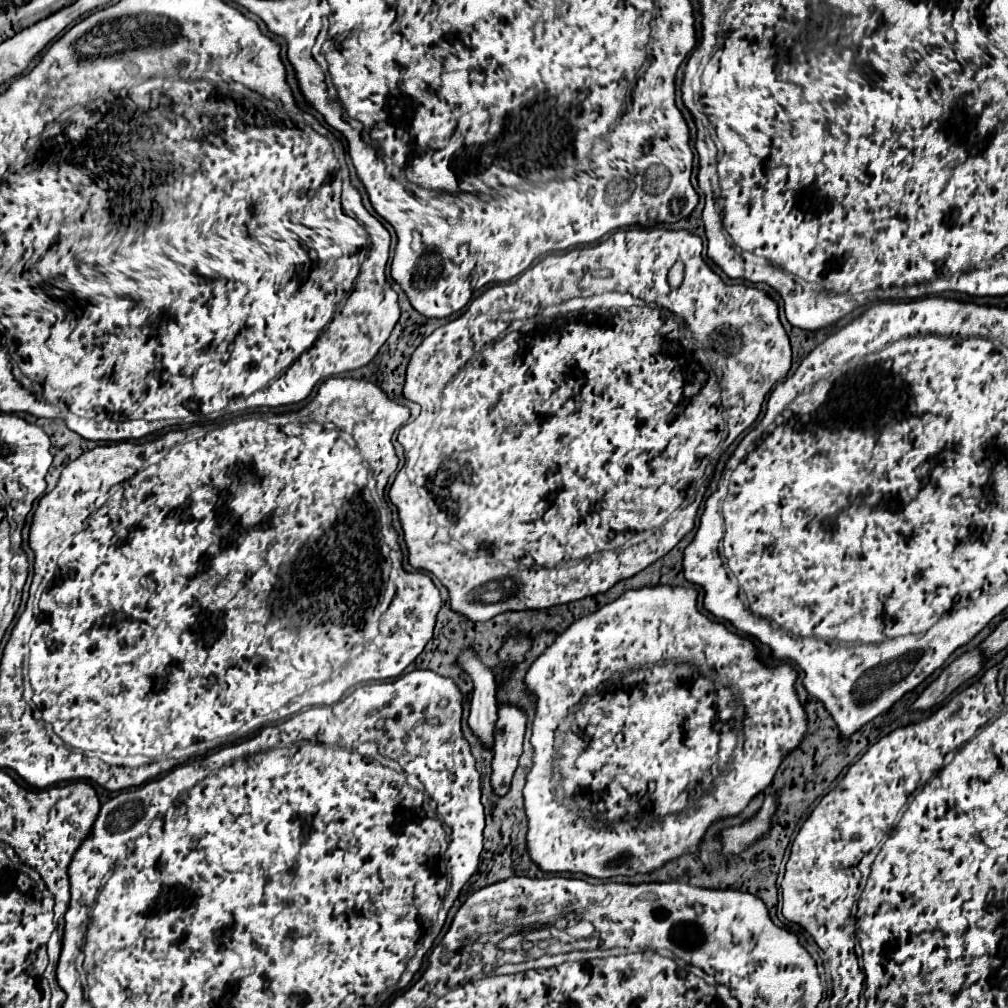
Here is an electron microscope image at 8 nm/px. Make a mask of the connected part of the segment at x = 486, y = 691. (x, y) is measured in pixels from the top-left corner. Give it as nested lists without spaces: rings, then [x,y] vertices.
[[[473,650],[463,652],[459,658],[463,670],[467,670],[475,682],[473,700],[471,700],[471,714],[469,714],[469,728],[481,740],[481,744],[491,750],[493,748],[493,732],[497,722],[497,700],[495,700],[495,678],[489,668],[483,666],[479,656]]]

